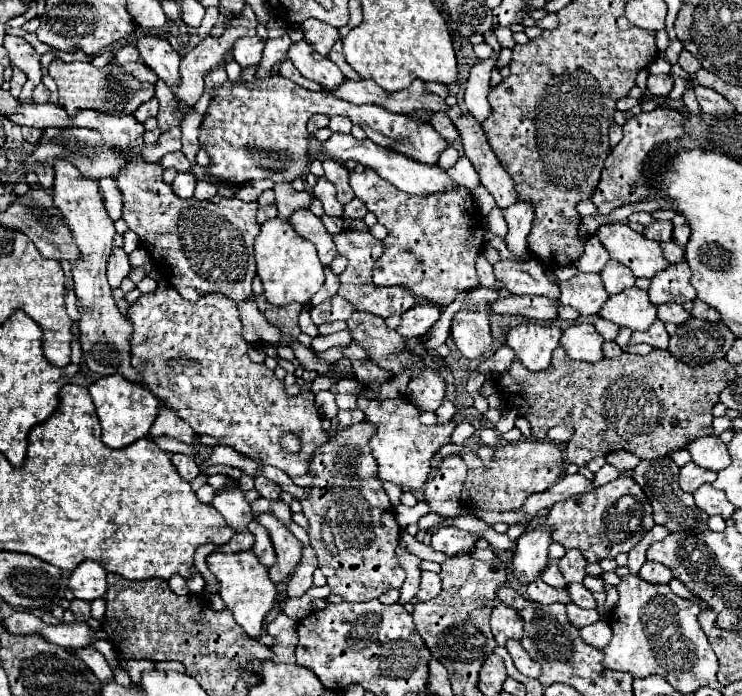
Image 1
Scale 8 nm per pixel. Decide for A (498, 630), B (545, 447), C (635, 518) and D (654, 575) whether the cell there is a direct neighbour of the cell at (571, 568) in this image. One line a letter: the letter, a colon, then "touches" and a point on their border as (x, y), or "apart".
A: apart
B: apart
C: touches (580, 552)
D: apart

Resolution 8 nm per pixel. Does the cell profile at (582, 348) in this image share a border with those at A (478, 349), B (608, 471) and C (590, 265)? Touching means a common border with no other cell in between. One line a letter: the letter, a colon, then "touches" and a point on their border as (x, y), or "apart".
A: apart
B: apart
C: apart

